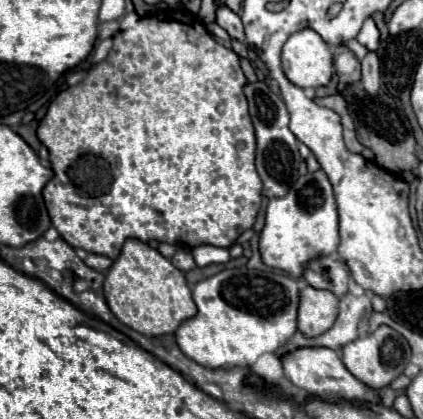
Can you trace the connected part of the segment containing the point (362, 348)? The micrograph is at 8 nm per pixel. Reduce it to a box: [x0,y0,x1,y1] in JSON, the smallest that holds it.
[341,326,405,390]

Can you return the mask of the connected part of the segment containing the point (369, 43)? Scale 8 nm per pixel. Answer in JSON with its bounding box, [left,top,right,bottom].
[357,18,379,50]

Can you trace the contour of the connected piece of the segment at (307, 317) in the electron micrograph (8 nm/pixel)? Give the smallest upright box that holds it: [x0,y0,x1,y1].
[299,288,339,336]

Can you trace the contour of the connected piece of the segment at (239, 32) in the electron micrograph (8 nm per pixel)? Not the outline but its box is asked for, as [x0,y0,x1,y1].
[217,4,245,42]

